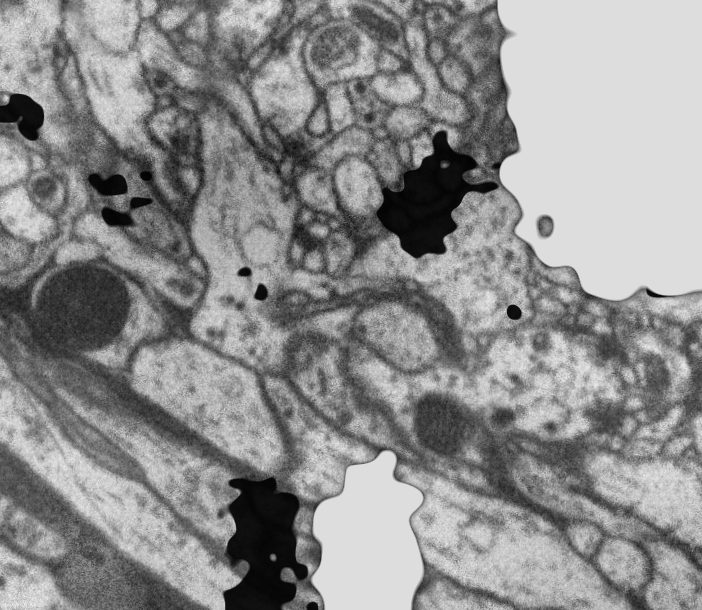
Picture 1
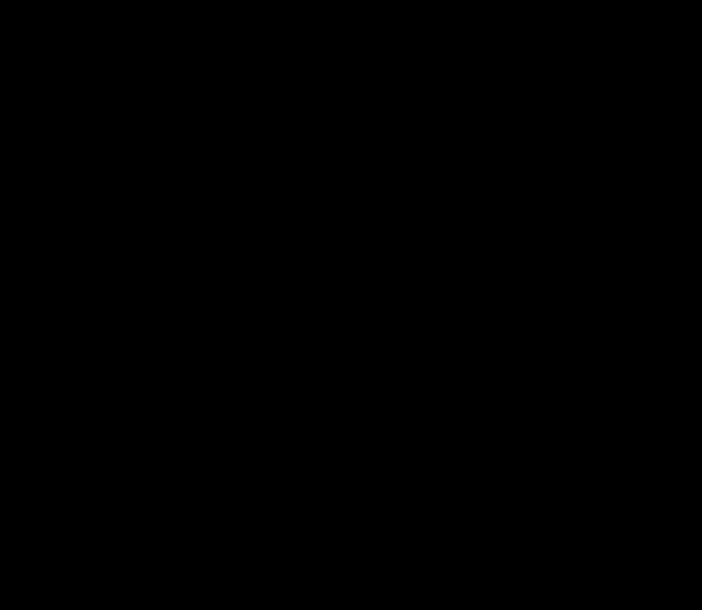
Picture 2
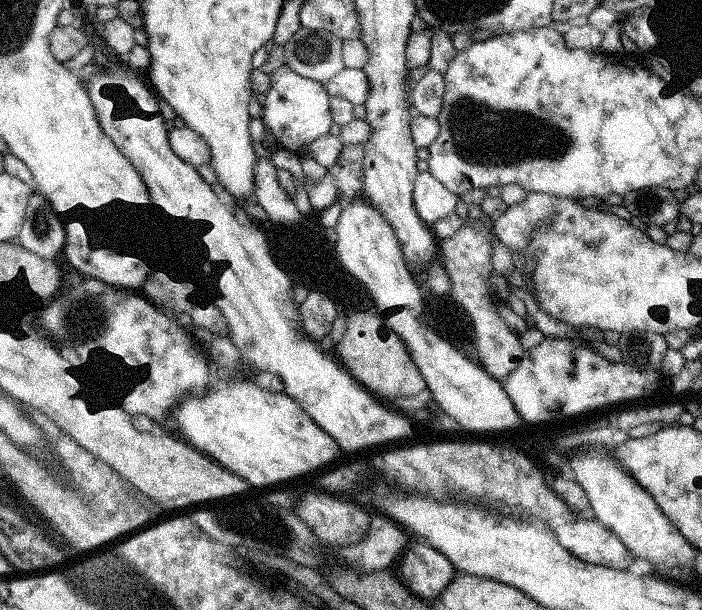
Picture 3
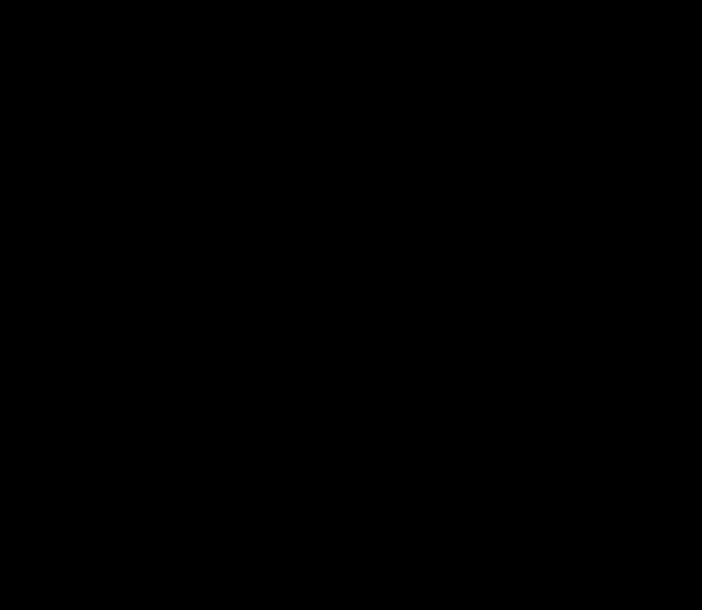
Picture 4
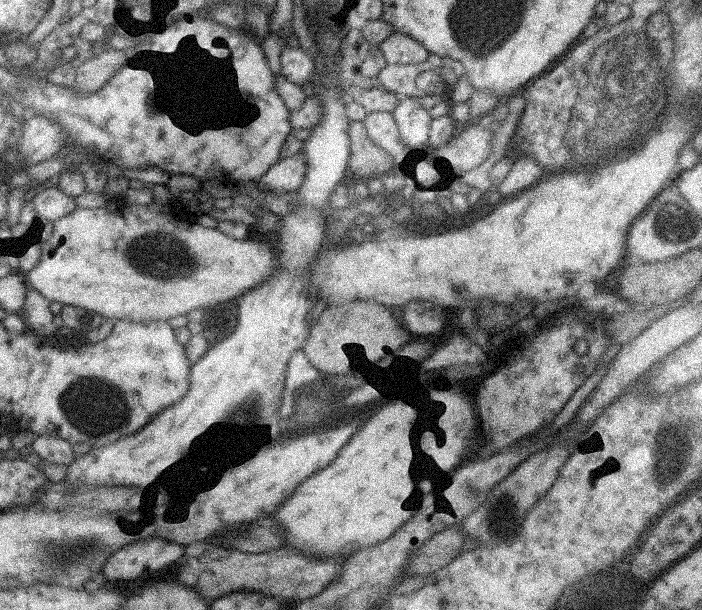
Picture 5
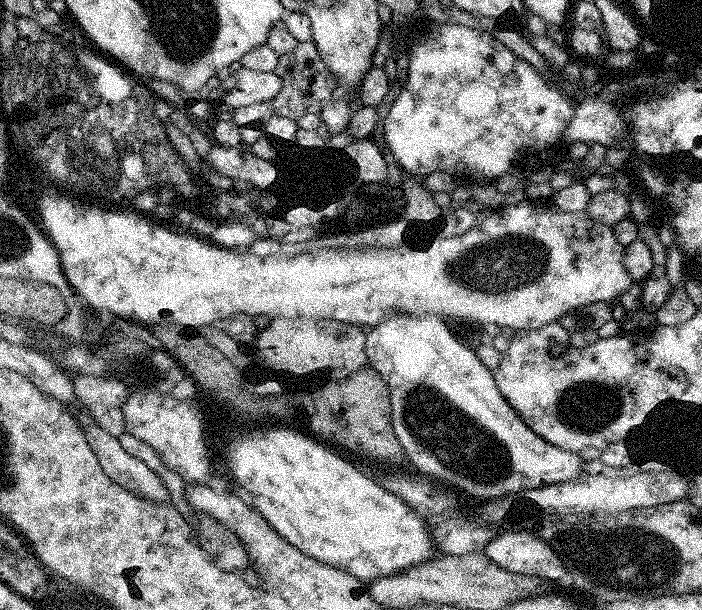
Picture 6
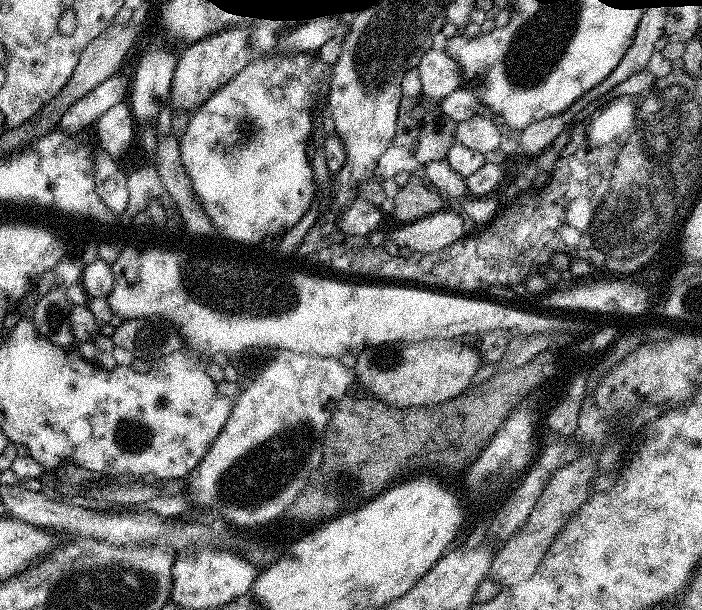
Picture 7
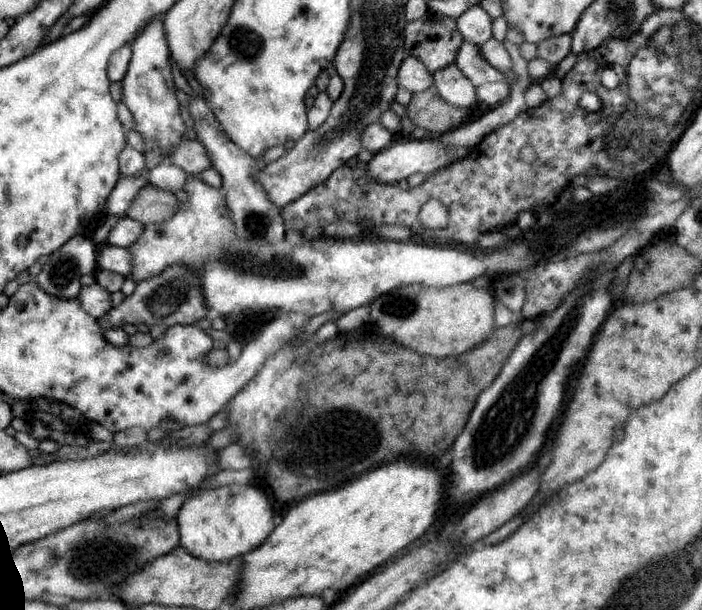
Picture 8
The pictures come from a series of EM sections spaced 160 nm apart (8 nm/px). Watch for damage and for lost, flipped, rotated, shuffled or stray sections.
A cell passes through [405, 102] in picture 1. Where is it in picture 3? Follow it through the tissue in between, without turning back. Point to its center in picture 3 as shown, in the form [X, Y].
[350, 84]

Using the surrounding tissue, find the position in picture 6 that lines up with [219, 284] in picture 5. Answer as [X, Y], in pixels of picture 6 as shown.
[457, 290]

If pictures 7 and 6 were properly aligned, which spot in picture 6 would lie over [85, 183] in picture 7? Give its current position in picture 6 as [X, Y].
[622, 102]

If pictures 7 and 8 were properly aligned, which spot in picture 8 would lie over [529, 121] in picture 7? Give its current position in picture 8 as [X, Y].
[530, 43]

